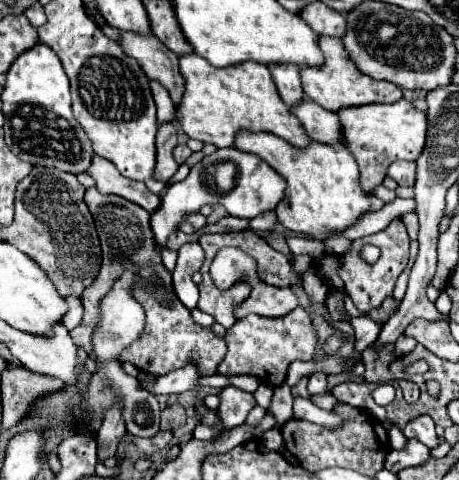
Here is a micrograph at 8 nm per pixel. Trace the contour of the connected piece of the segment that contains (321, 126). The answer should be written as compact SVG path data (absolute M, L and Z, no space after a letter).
M303 101L301 105L293 107L293 113L299 117L313 141L325 145L345 145L345 139L341 135L341 121L335 113L319 107L313 101Z

